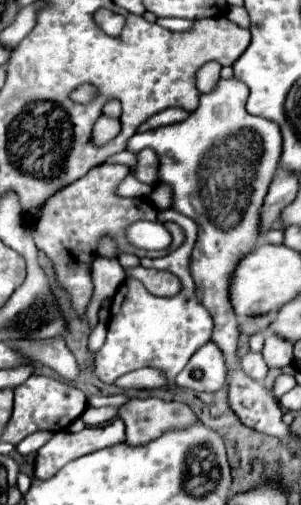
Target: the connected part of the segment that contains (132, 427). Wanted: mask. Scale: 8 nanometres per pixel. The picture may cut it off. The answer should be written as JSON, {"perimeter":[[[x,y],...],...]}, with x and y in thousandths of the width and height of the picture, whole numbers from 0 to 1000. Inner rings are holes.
{"perimeter":[[[439,788],[425,792],[412,804],[399,808],[289,808],[269,828],[289,844],[342,842],[372,826],[405,828],[412,840],[419,840],[419,875],[425,883],[472,883],[472,879],[492,879],[498,871],[518,871],[532,867],[538,859],[551,859],[558,851],[598,851],[598,848],[631,848],[638,840],[658,840],[658,824],[638,816],[631,804],[605,800],[605,796],[551,796],[551,792],[532,792],[532,788],[485,788],[485,792],[465,792],[465,788]]]}

